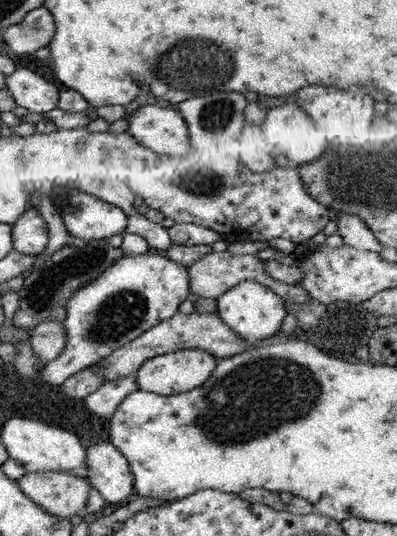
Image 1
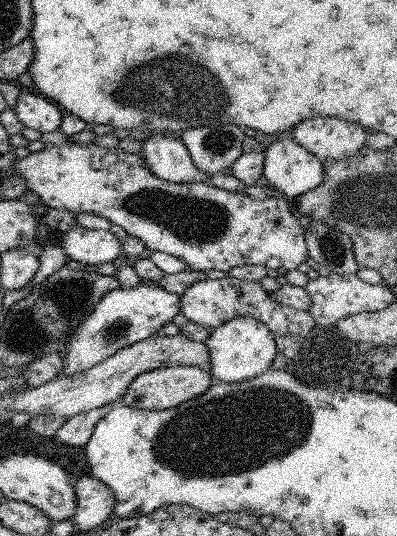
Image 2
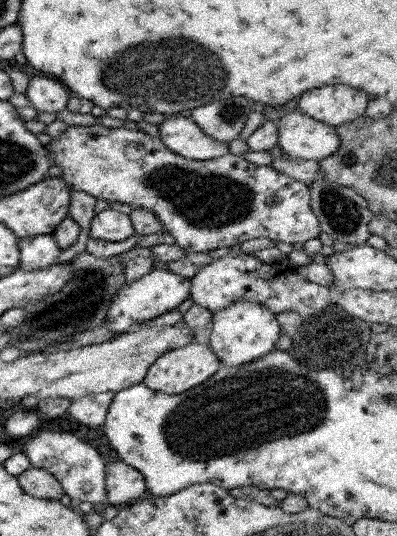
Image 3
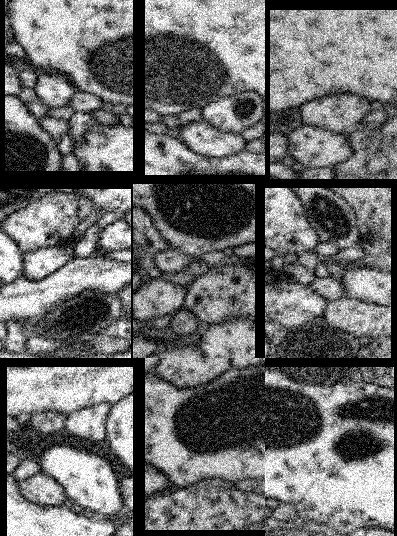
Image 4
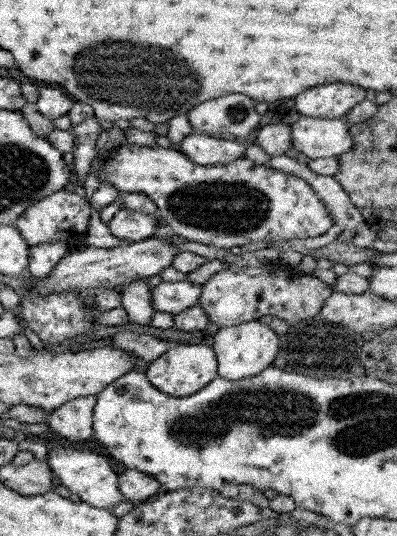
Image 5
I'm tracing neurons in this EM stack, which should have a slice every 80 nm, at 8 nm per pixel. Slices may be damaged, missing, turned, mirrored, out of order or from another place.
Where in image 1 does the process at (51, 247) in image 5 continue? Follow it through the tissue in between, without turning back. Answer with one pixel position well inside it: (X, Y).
(28, 233)

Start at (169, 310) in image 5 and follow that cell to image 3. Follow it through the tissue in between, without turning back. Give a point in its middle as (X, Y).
(159, 291)

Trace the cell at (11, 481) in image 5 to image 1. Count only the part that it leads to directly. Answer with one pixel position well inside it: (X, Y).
(61, 494)

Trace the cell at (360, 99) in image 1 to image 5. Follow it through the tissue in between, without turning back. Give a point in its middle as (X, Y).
(328, 101)

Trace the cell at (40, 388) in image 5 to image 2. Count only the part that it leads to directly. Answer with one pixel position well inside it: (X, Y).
(101, 386)

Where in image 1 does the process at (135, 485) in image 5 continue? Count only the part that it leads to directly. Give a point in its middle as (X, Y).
(108, 472)

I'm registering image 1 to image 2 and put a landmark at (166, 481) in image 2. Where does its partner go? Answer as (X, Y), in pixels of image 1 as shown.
(192, 465)

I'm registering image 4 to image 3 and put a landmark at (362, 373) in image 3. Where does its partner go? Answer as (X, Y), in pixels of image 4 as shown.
(359, 382)

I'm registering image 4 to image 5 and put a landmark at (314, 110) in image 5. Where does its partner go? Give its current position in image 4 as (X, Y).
(319, 119)

